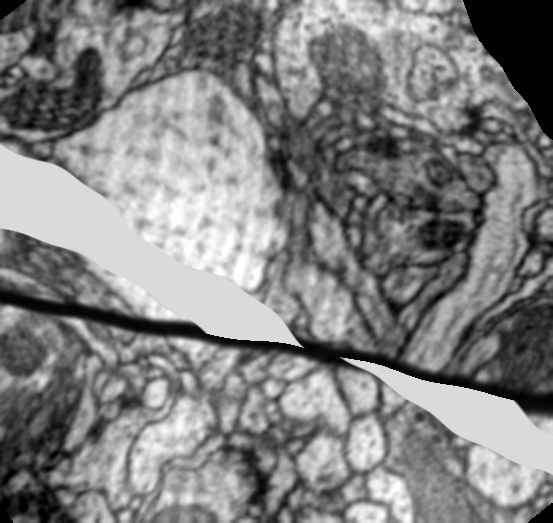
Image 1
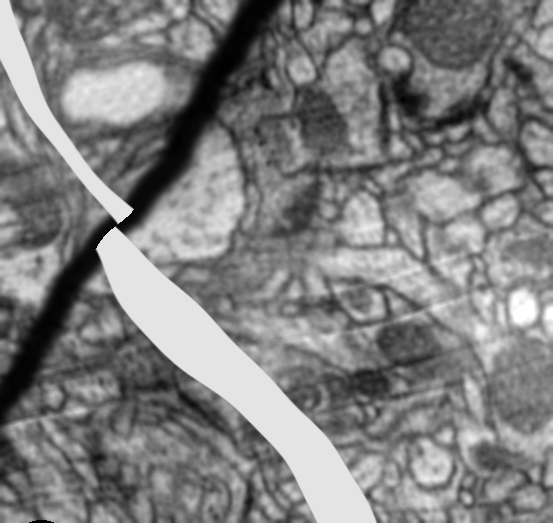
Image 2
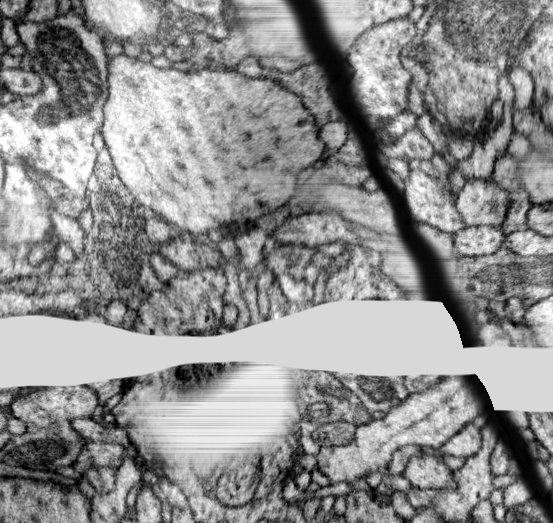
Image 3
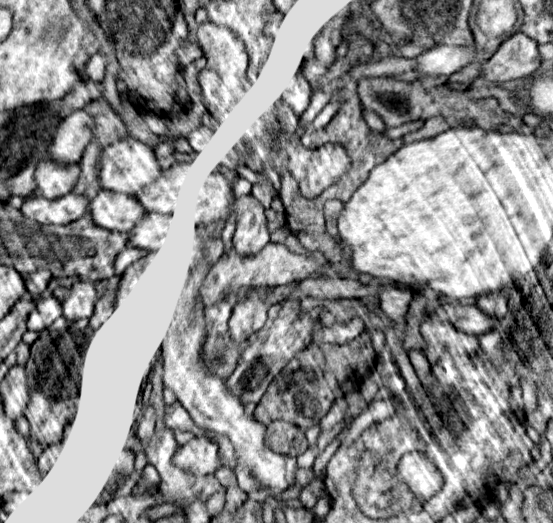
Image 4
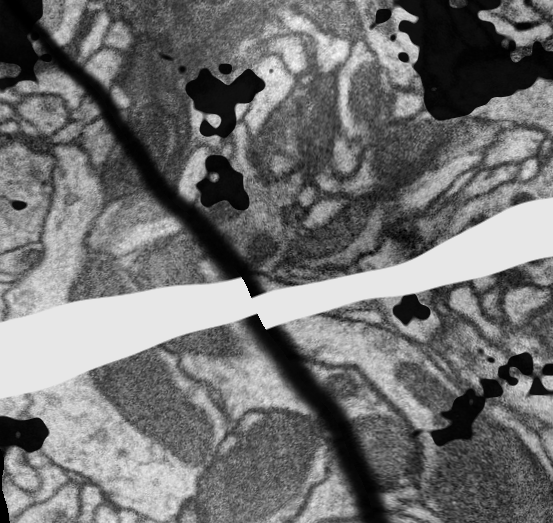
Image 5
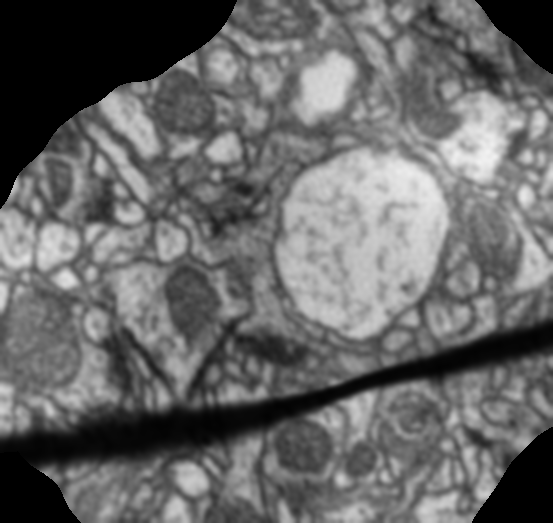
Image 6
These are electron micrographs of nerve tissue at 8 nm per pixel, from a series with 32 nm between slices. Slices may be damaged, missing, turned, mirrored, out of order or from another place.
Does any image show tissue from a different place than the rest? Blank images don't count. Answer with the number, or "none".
5

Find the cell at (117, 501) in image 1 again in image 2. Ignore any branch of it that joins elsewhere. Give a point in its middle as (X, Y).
(316, 42)

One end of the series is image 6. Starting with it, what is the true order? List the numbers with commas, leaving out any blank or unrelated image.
6, 2, 4, 3, 1

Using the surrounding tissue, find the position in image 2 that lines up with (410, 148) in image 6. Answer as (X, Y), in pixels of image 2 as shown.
(80, 223)

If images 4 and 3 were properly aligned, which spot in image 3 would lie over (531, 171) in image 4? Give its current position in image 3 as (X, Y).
(144, 102)

